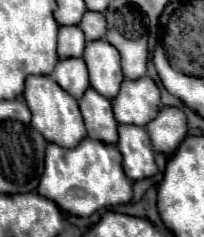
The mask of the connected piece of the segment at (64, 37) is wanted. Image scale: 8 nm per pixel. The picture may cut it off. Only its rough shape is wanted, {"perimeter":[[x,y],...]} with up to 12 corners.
{"perimeter":[[60,27],[58,57],[82,57],[86,37],[78,27]]}

